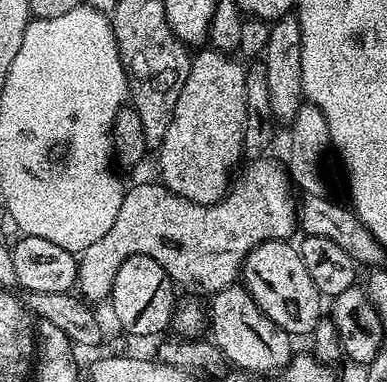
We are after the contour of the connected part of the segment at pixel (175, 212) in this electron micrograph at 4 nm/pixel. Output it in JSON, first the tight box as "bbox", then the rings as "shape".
{"bbox":[76,157,296,300],"shape":[[[263,157],[245,164],[246,172],[231,182],[225,199],[219,203],[192,203],[173,193],[161,182],[138,183],[135,187],[125,188],[120,210],[116,213],[116,221],[112,221],[112,229],[104,233],[80,253],[78,259],[78,282],[76,291],[83,300],[109,300],[112,281],[116,281],[116,273],[120,265],[128,257],[143,255],[152,257],[152,261],[160,261],[173,279],[175,284],[190,287],[195,283],[203,287],[207,293],[213,293],[231,286],[239,278],[242,262],[246,260],[249,251],[262,243],[269,243],[276,239],[289,240],[290,234],[296,231],[296,195],[292,190],[289,174],[281,162],[273,163],[270,157]]]}

